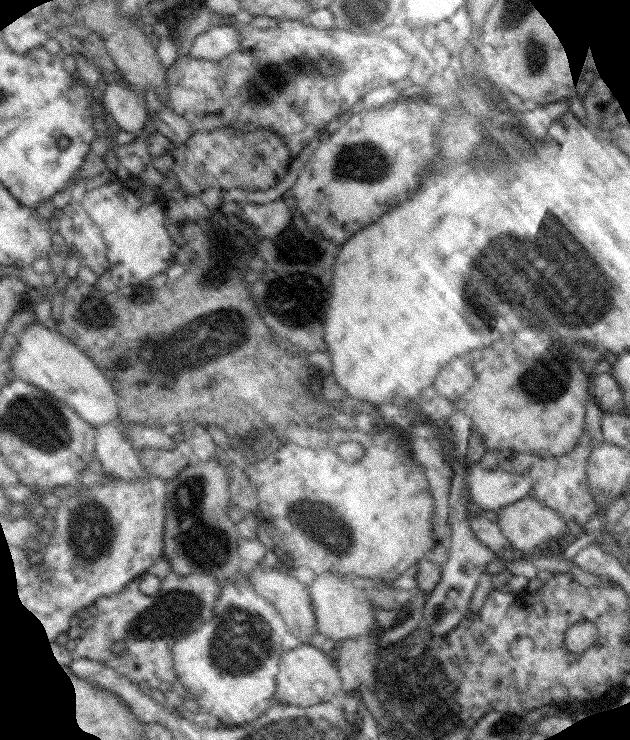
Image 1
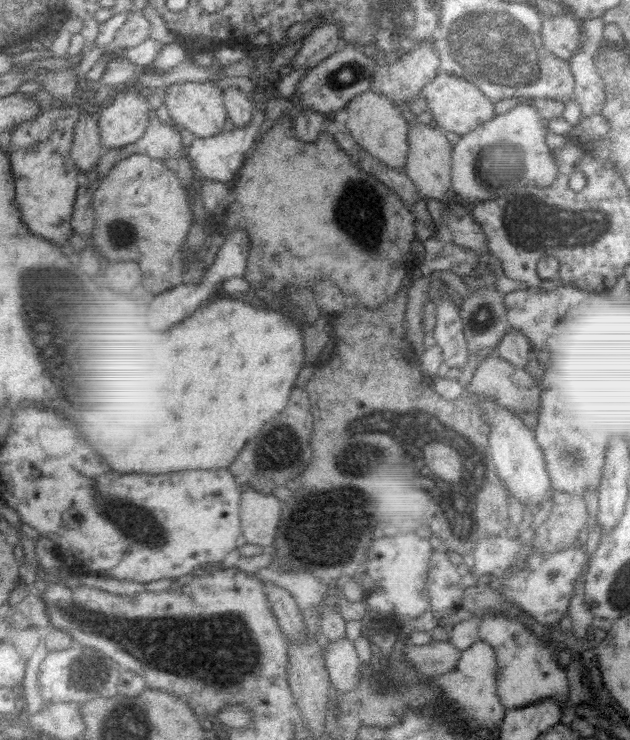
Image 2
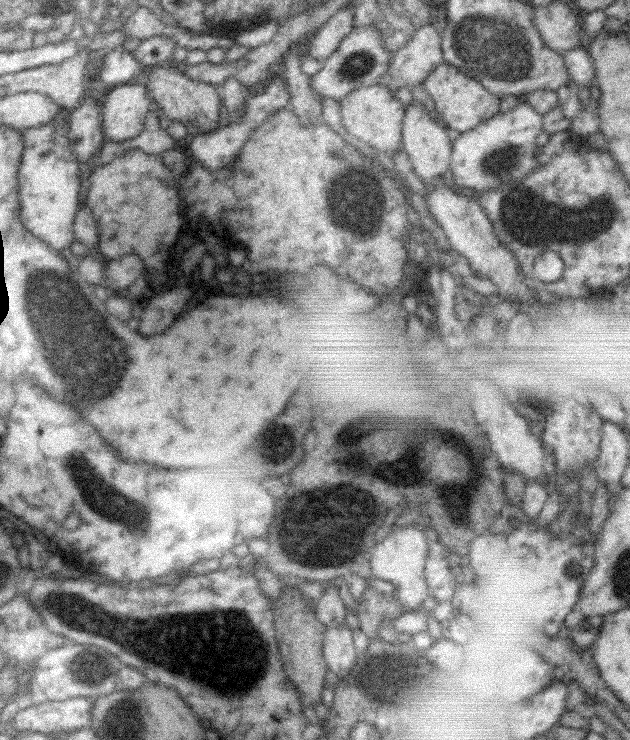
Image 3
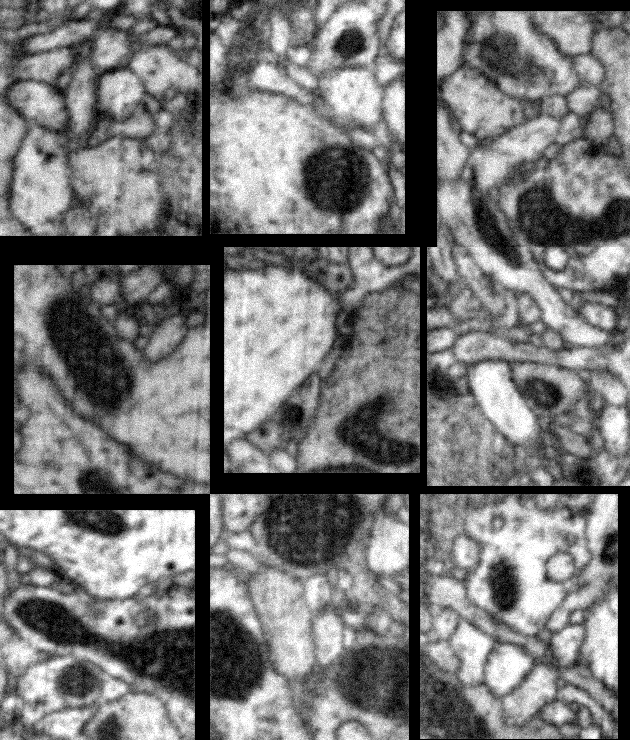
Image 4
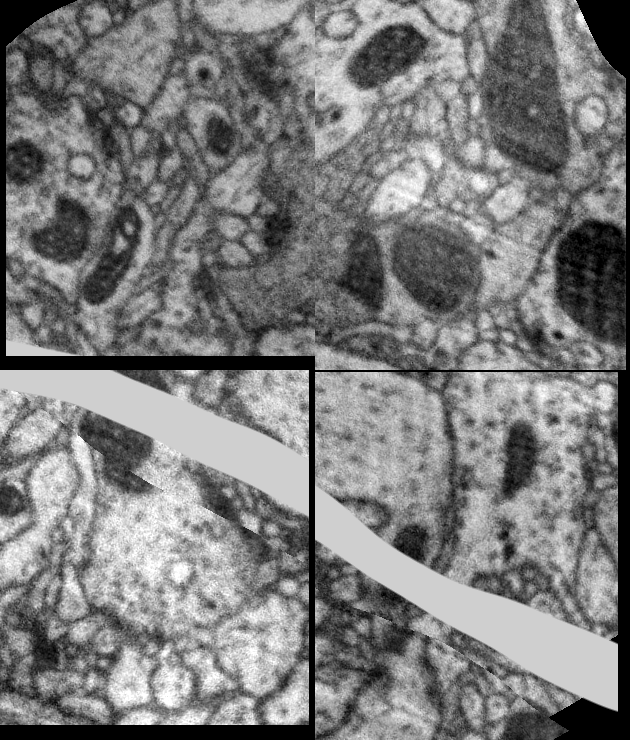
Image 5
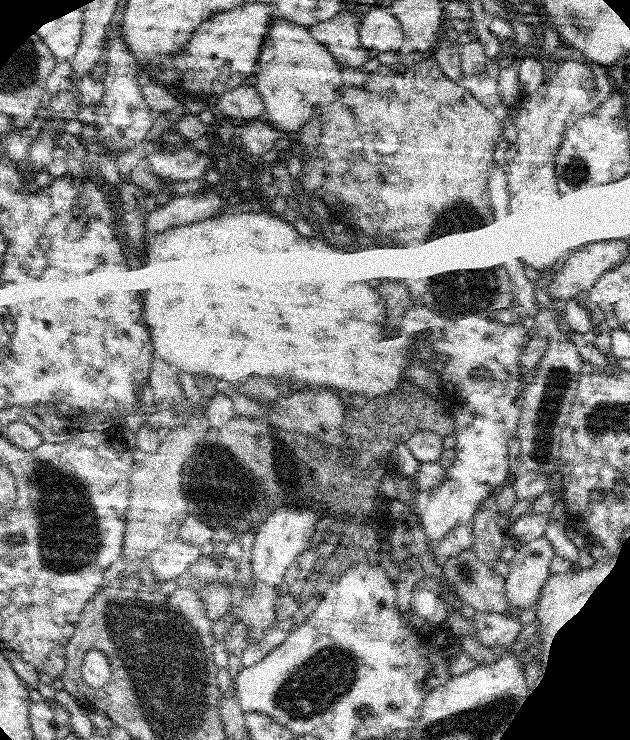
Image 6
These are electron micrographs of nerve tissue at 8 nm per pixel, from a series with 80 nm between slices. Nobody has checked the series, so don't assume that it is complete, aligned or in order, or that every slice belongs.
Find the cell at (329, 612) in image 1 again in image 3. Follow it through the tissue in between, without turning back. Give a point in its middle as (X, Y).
(373, 115)

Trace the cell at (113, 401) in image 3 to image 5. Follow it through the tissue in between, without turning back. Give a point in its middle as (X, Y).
(336, 423)

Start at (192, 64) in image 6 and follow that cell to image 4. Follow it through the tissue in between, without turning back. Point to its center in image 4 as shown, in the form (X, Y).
(41, 197)

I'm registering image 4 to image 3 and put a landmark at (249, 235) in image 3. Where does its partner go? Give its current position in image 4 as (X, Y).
(233, 222)

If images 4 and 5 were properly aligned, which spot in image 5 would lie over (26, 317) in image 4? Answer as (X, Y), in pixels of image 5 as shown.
(407, 684)

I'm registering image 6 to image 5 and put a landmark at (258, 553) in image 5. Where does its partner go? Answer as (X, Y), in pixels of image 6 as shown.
(316, 179)

